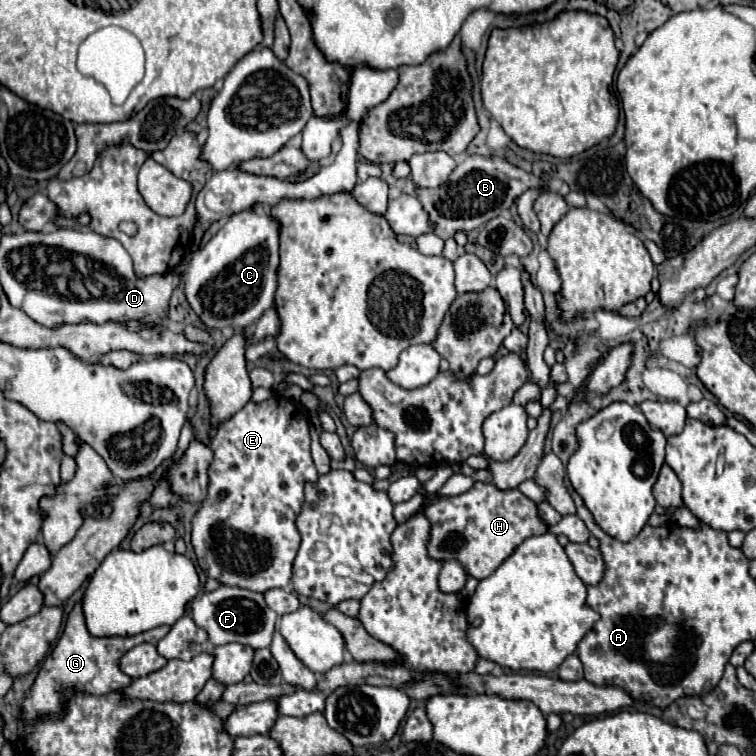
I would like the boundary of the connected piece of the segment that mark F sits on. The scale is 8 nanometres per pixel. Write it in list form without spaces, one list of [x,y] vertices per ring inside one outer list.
[[[218,587],[212,593],[198,595],[192,603],[192,619],[196,625],[208,631],[212,645],[242,643],[252,649],[270,647],[276,629],[278,615],[266,605],[262,593],[254,593],[240,587]]]

